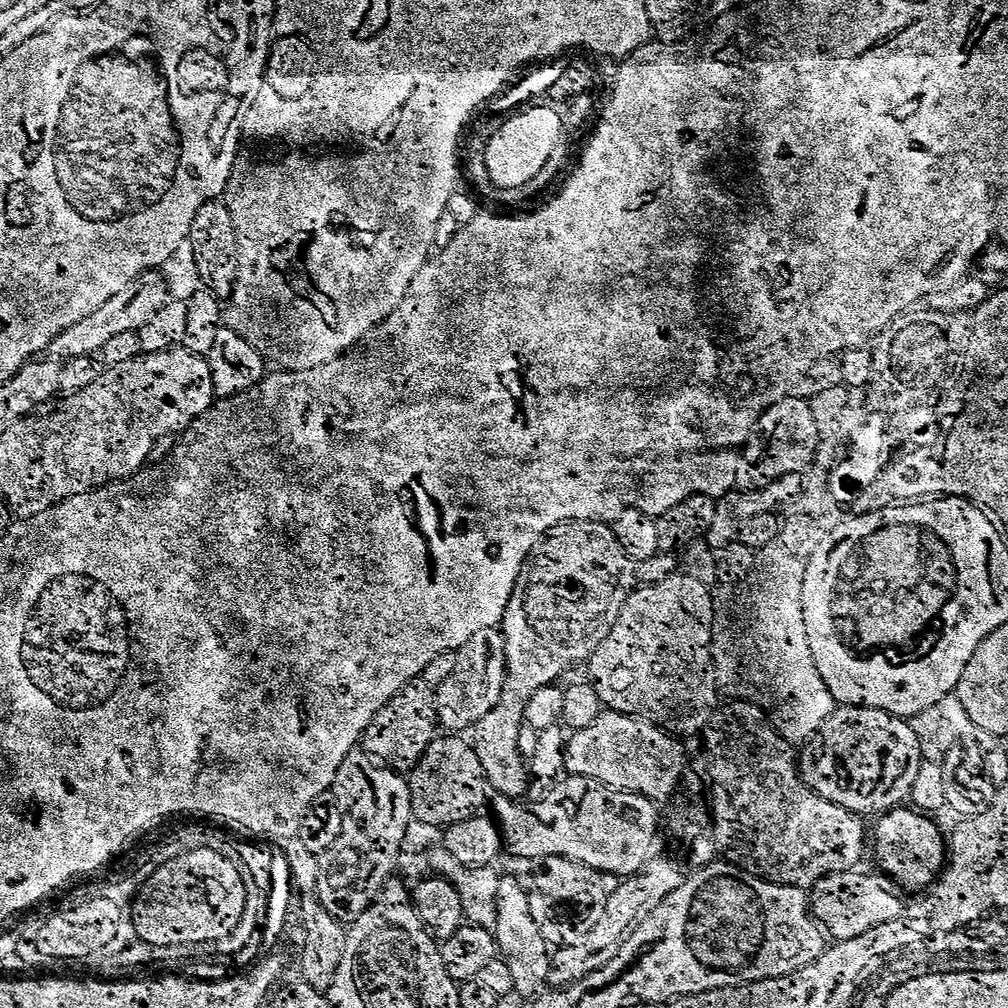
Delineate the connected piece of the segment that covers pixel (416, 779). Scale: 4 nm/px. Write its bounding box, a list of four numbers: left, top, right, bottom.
[410,734,486,826]

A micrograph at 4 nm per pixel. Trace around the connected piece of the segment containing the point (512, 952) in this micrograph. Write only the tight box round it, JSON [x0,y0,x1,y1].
[494,875,550,998]

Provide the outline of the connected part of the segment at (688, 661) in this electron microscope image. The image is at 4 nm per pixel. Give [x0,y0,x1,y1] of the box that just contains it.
[587,574,718,726]

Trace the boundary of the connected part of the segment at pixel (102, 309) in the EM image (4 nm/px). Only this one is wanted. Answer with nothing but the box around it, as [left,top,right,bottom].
[47,270,169,362]

